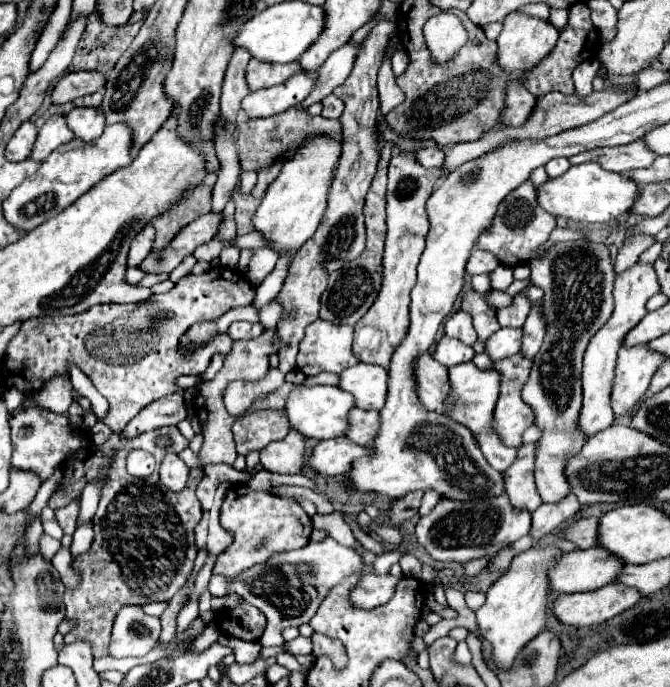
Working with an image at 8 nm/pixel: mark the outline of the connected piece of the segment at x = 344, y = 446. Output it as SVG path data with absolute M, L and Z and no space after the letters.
M332 438L318 442L310 454L310 468L322 476L338 476L350 470L350 464L368 454L368 446L358 446L348 438Z

